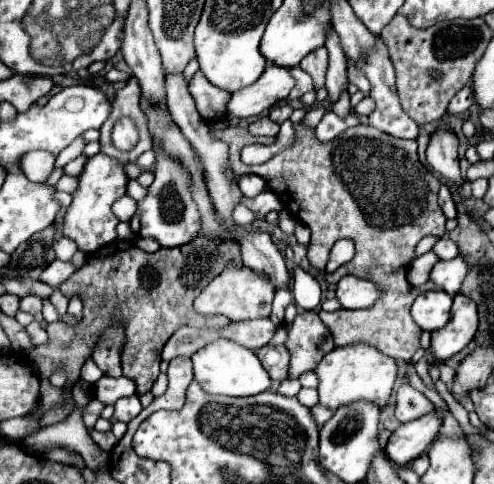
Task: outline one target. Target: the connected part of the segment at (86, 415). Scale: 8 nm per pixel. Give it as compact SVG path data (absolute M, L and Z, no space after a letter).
M91 399L91 401L83 407L83 423L85 423L87 429L93 429L93 425L95 425L95 421L99 419L103 407L105 407L105 405L103 405L101 401L97 401L97 399Z

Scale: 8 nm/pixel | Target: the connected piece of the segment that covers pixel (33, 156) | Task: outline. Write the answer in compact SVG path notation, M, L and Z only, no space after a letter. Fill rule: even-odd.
M29 151L27 155L23 155L19 165L27 179L43 183L53 171L53 163L55 163L55 157L49 151Z

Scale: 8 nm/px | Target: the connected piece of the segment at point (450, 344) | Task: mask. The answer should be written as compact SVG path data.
M457 293L453 299L451 319L445 327L431 333L431 353L435 361L443 363L467 347L477 331L477 325L477 305L463 293Z

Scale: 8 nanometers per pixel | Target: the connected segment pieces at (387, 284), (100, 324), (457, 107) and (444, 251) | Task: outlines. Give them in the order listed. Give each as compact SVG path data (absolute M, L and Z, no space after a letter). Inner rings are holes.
M295 123L293 129L295 141L265 165L245 165L239 159L239 153L245 145L275 143L277 137L255 137L241 125L219 131L217 137L229 145L229 163L235 181L241 175L257 173L267 181L283 207L311 229L307 259L315 269L325 269L335 241L355 241L353 261L345 263L335 273L325 273L327 283L337 283L345 275L357 275L381 285L383 297L369 309L337 309L333 313L319 311L318 315L331 331L335 345L343 347L365 341L381 353L407 363L419 349L419 335L422 333L409 311L415 297L423 291L423 287L413 287L407 281L407 270L415 259L419 239L425 235L445 235L445 217L437 205L441 183L419 163L417 141L395 139L369 125L351 127L327 143L317 141L315 129L307 129L303 123ZM333 165L343 167L333 173Z
M195 237L191 243L173 249L159 249L155 253L141 251L131 241L113 241L107 247L91 253L85 265L75 271L59 291L67 297L79 295L83 301L83 321L70 327L62 320L47 326L49 341L43 347L35 347L29 355L33 363L33 371L43 379L49 377L55 369L67 371L71 383L67 391L71 391L73 383L79 379L79 371L83 363L91 357L97 347L101 333L107 327L123 327L125 345L121 349L121 365L125 377L133 379L137 385L137 395L151 391L161 363L161 349L167 339L183 325L191 323L197 329L223 329L231 321L223 315L203 317L195 313L193 301L201 293L203 285L207 285L215 275L219 275L225 265L243 265L239 255L239 243L233 239L211 239L211 237ZM119 307L123 311L123 323L107 323L111 319L111 311Z
M467 85L455 95L455 99L451 99L451 103L447 107L447 115L459 115L459 113L467 111L471 105L473 105L473 89L471 89L471 85Z
M439 239L433 251L439 255L439 259L453 259L459 255L459 249L451 239Z

